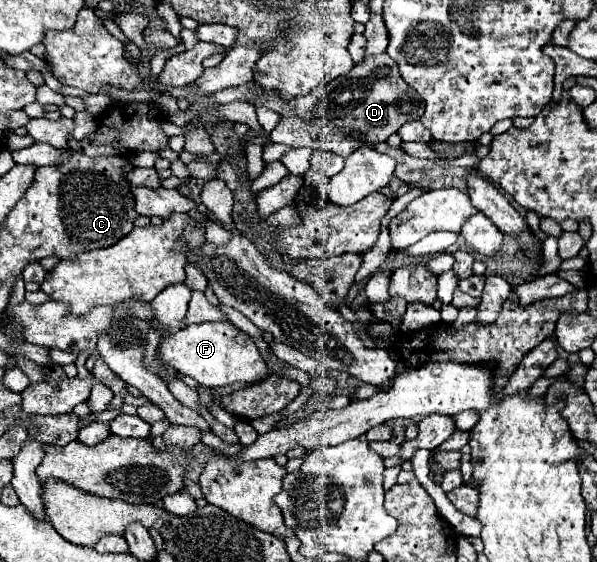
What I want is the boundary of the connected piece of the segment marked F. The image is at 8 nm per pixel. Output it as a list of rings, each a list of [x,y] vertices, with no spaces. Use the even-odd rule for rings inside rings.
[[[202,322],[202,324],[190,324],[174,334],[166,334],[160,340],[158,356],[164,364],[172,366],[178,374],[194,378],[198,384],[208,388],[226,386],[232,382],[256,382],[264,374],[268,374],[268,368],[254,344],[254,340],[236,328],[232,322]]]

